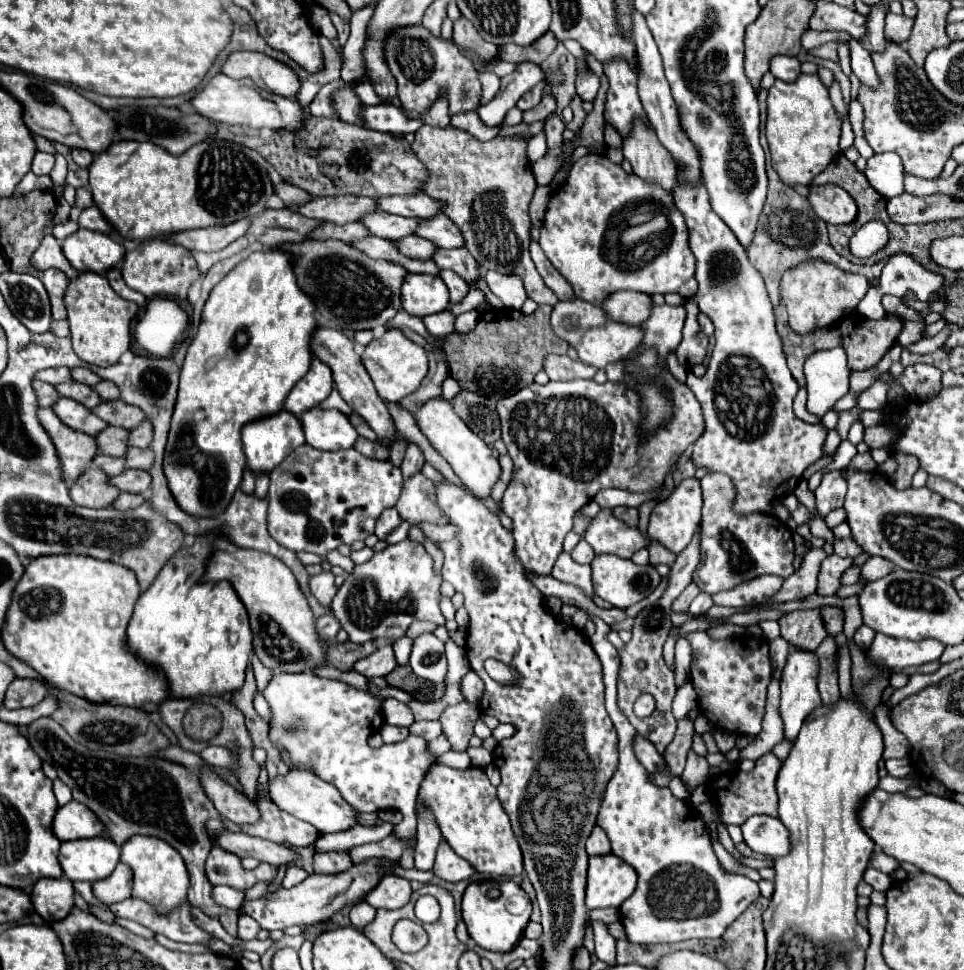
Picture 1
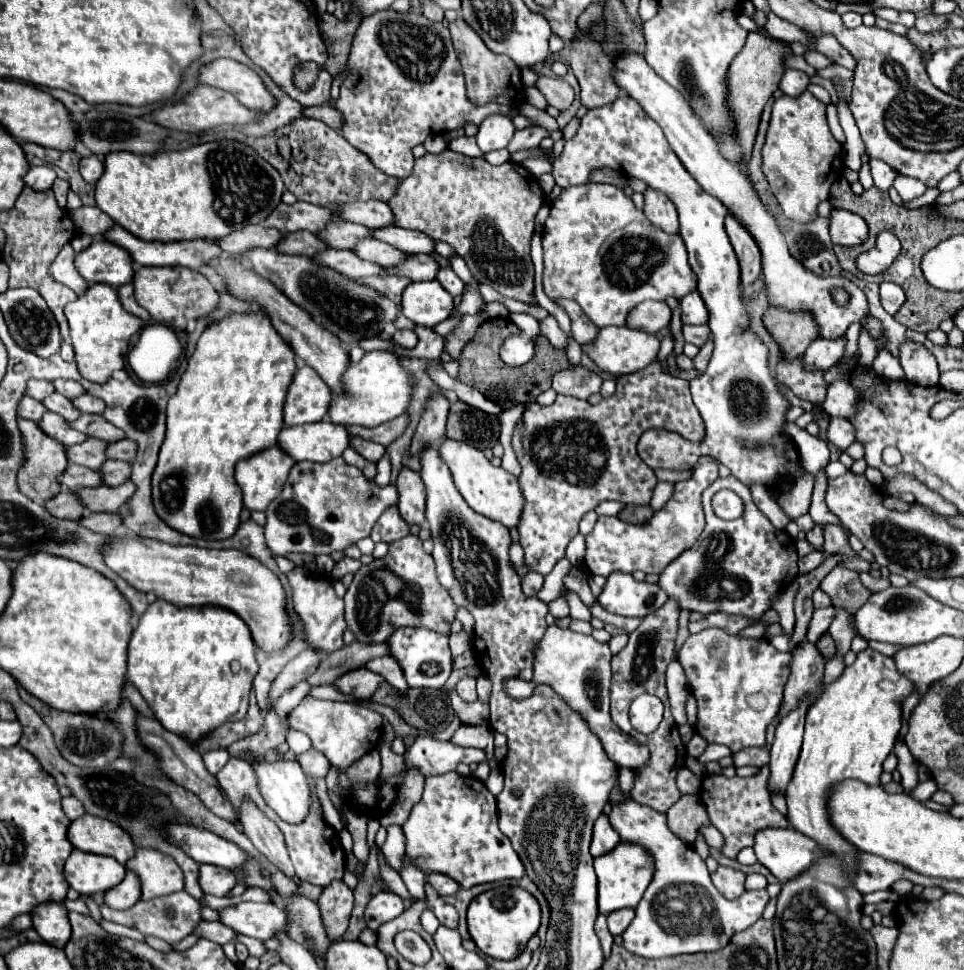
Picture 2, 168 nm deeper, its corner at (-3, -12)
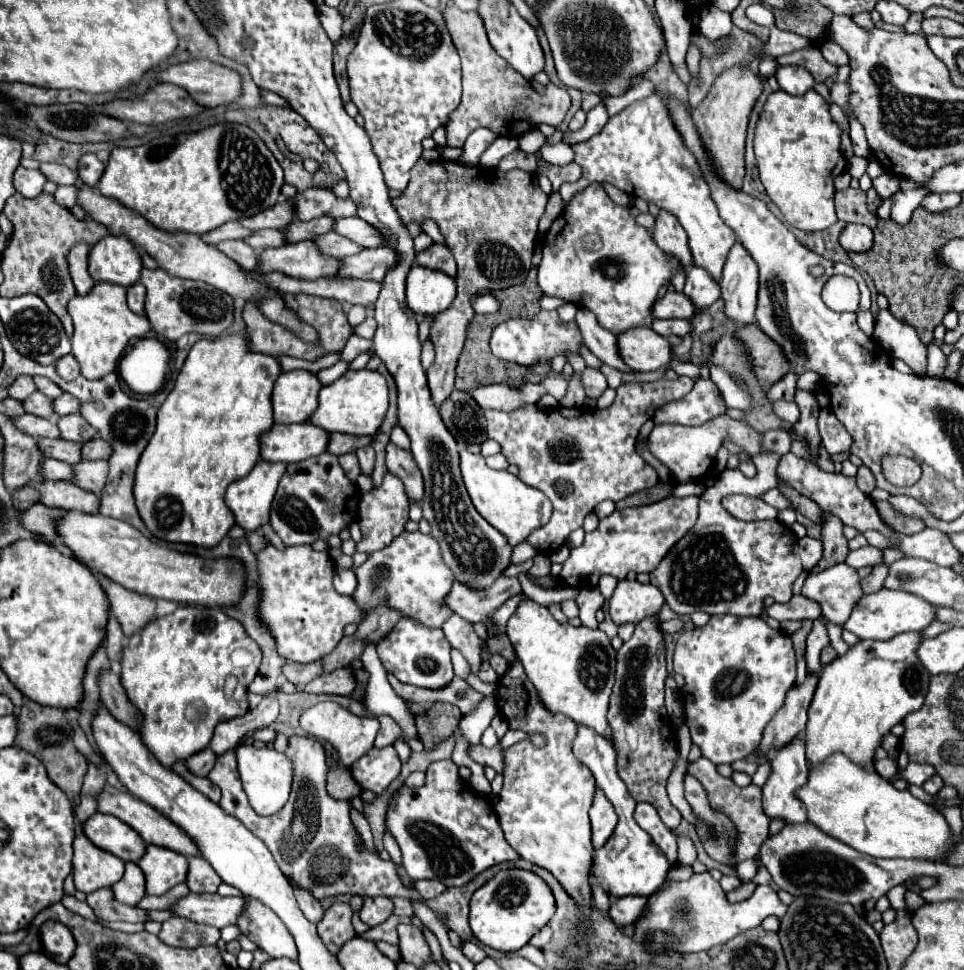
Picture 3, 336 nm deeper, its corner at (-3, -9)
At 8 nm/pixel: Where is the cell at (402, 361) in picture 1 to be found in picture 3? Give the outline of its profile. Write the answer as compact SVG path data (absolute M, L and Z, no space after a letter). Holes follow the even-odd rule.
M349 369L341 379L325 385L319 393L317 413L309 419L309 423L333 431L343 431L351 435L375 435L385 419L389 409L389 387L385 377L379 371L371 369Z

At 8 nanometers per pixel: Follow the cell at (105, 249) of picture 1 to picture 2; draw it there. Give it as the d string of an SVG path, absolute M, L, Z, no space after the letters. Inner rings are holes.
M95 240L87 250L75 256L75 266L89 284L111 284L119 288L133 278L133 258L125 248L109 244L109 240Z

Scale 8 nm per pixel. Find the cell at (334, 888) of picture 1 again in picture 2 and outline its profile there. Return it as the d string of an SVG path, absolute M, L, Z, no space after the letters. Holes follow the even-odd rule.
M239 902L237 906L221 908L219 920L237 934L267 940L273 932L285 930L289 916L273 902Z

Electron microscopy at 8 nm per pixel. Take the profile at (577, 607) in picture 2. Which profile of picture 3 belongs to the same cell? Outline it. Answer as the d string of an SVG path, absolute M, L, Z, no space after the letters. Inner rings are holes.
M583 589L575 601L579 605L579 619L581 619L581 623L585 627L589 627L589 629L597 629L599 623L595 619L595 611L601 609L603 603L605 603L603 595L597 589Z

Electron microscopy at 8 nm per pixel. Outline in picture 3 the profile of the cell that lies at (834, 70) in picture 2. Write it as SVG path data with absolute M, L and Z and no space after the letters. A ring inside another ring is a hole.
M809 47L809 49L803 49L803 51L793 51L791 55L781 55L777 59L777 63L779 65L801 65L801 67L805 67L813 75L815 83L823 83L825 79L829 79L837 73L837 67L827 63L817 47Z

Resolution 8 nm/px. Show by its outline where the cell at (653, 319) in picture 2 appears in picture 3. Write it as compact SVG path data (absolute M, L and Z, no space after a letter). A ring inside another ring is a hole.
M669 291L665 297L655 301L651 307L651 315L657 319L691 319L693 317L693 305L683 293Z

